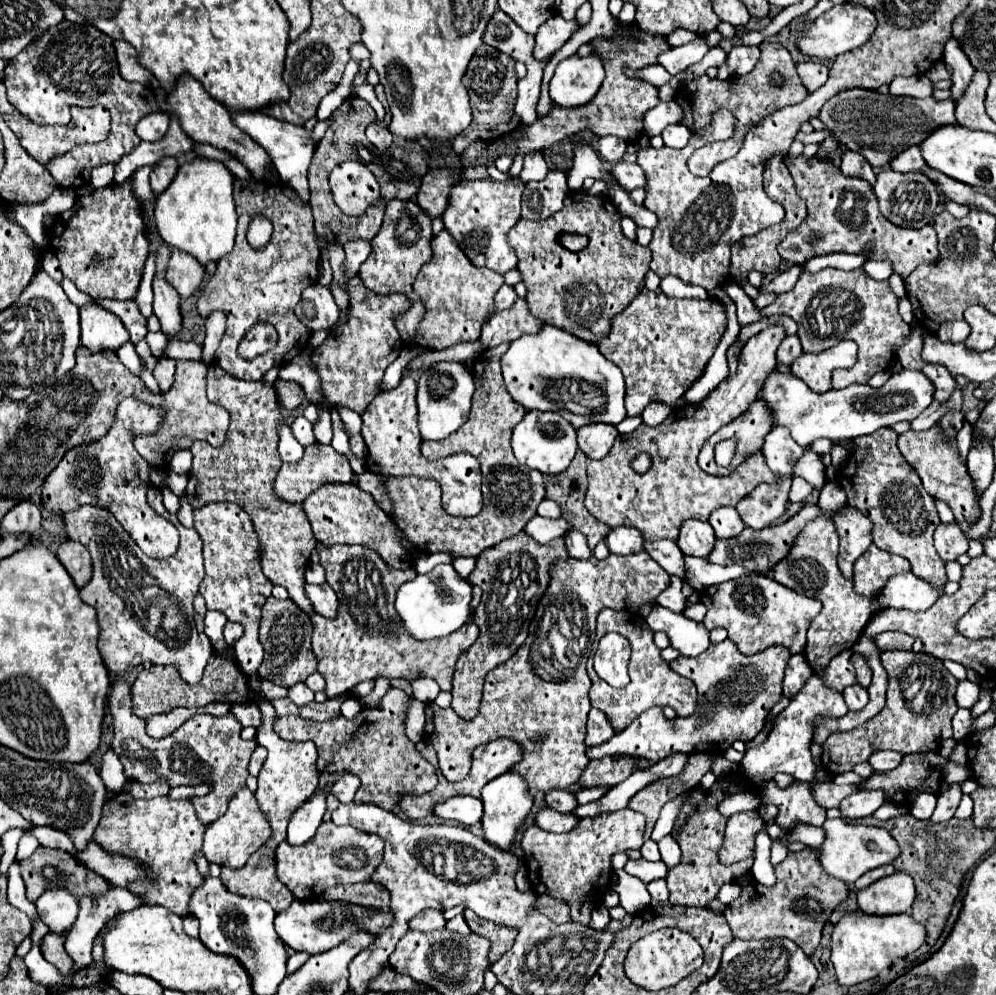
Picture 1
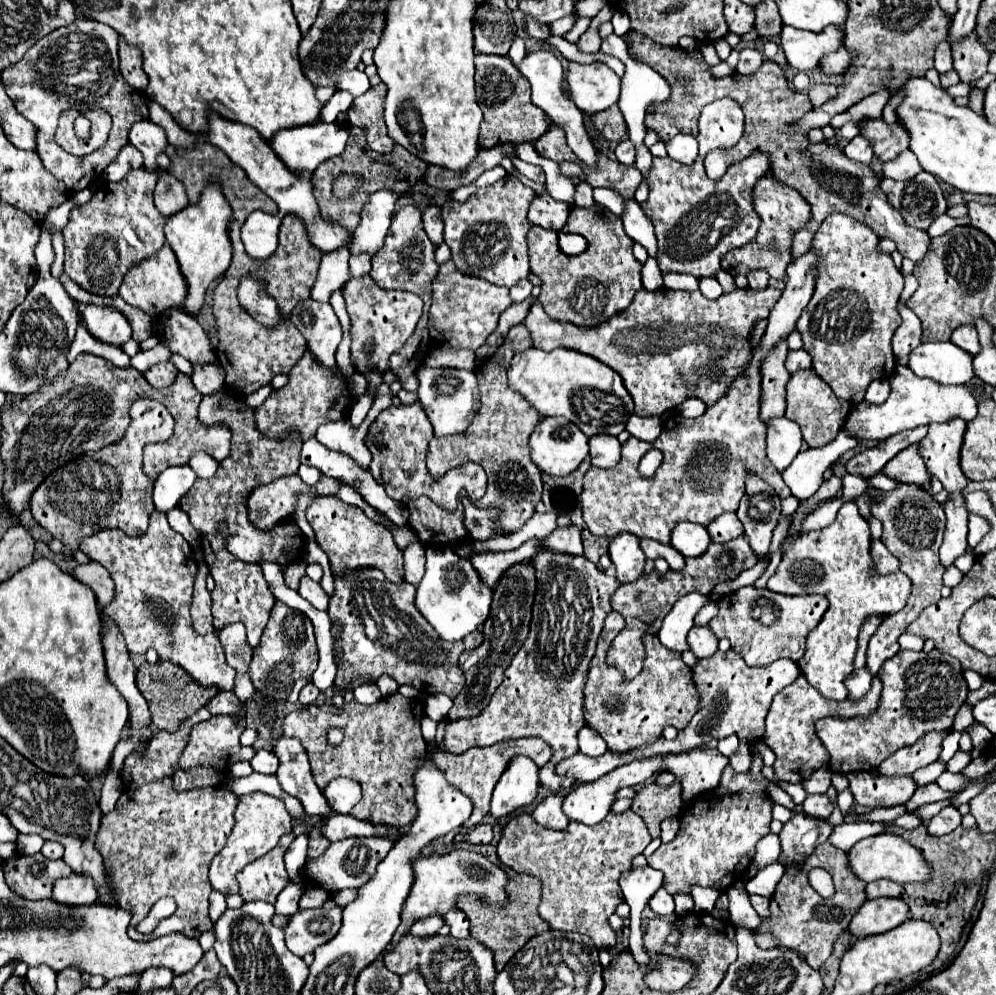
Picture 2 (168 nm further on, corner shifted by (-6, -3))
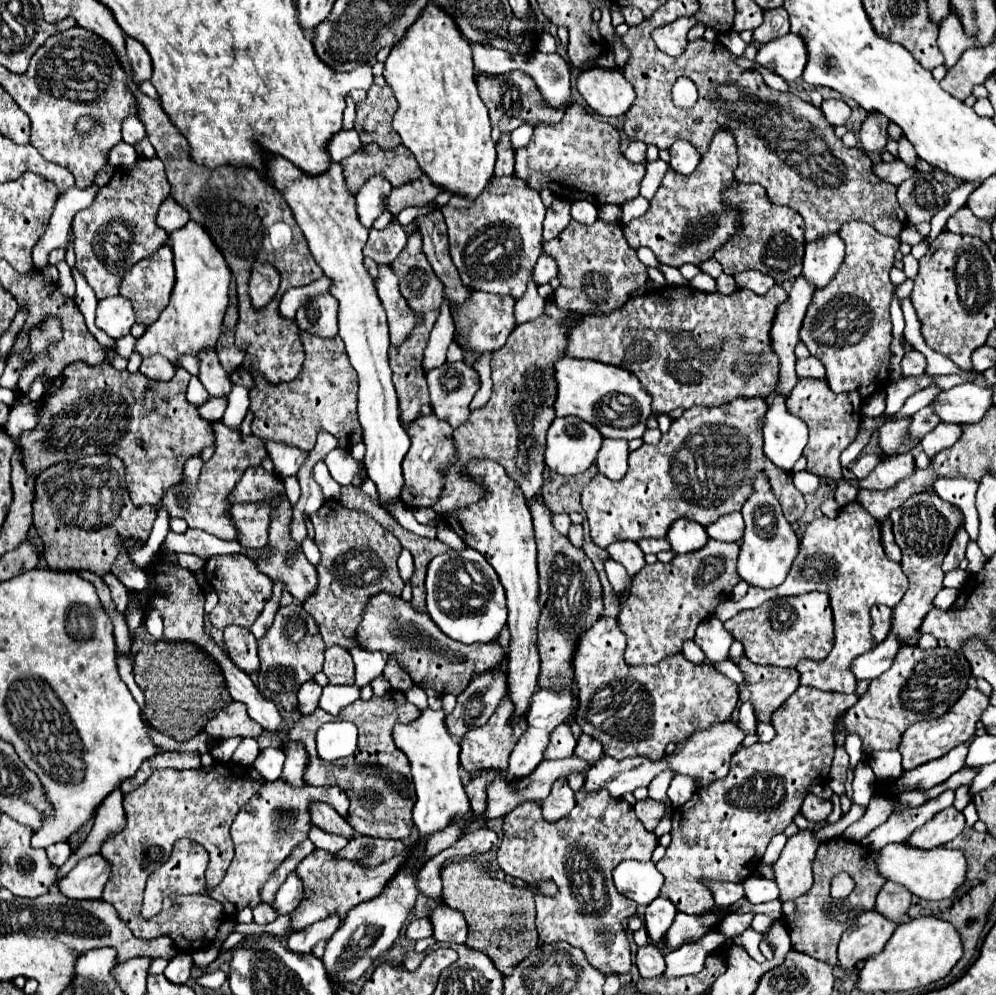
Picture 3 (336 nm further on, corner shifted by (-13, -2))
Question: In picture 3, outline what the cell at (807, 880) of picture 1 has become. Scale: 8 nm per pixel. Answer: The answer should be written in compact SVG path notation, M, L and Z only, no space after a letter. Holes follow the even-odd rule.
M835 837L829 841L823 841L819 845L819 853L813 861L813 887L805 895L785 901L783 903L783 921L787 925L787 931L793 941L793 949L807 953L831 967L837 965L837 945L847 931L847 927L855 925L855 921L861 917L861 913L875 909L875 897L883 887L883 877L875 873L875 859L871 849L863 849L859 843L845 841L843 837ZM839 873L847 873L855 881L855 889L845 899L833 899L829 895L831 879Z

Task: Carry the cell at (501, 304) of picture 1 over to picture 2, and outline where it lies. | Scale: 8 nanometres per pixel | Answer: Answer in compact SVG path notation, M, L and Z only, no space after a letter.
M528 278L520 280L516 286L510 288L510 298L512 298L512 302L522 302L522 300L526 300L526 298L530 296L532 288L534 288L534 284L532 284Z

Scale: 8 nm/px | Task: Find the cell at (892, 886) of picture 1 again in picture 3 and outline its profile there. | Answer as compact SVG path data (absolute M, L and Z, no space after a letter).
M867 911L859 917L855 927L847 929L839 943L839 965L851 969L857 961L867 959L871 953L883 951L883 945L889 941L897 923L887 919L879 911Z

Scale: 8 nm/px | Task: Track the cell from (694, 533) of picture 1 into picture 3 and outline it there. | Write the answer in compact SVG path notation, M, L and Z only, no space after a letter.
M677 519L675 525L671 525L667 541L671 543L675 553L691 553L697 549L703 549L709 541L709 535L703 525L691 521L691 519Z

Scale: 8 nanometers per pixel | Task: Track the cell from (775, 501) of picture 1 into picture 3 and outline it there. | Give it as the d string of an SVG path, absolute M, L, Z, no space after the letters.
M757 473L753 479L753 493L747 499L747 503L741 509L745 519L745 535L741 539L741 553L737 561L737 569L741 579L745 579L751 585L771 589L785 581L791 563L799 549L799 539L793 533L789 521L785 519L781 505L769 485L769 479L765 473Z

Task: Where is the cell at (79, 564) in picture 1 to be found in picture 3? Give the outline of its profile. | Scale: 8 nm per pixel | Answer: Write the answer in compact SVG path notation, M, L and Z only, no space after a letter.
M105 573L103 575L103 581L107 583L107 587L111 589L111 597L113 597L113 601L115 601L115 605L117 605L117 611L125 611L125 607L127 607L127 601L129 601L129 591L127 591L127 587L113 575L113 573Z

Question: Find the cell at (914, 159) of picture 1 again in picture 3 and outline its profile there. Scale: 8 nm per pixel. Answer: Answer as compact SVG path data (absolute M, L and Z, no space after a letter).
M895 159L891 163L877 163L875 165L875 173L879 173L879 177L883 177L883 181L887 181L887 183L901 185L905 179L913 177L917 173L917 169L915 167L909 167L901 159Z

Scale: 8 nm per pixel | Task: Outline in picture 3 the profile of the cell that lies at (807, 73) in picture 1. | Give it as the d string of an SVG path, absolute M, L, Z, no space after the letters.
M825 99L823 113L831 125L843 125L849 119L849 105L839 99Z

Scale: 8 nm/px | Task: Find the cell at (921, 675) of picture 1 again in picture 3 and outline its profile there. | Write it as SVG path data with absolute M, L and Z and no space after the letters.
M903 645L895 655L893 665L883 675L879 675L879 679L869 683L865 695L857 701L857 705L847 709L839 717L839 723L849 735L857 733L861 737L861 749L867 761L875 751L897 749L903 733L913 723L933 721L945 715L965 693L965 689L969 687L969 679L971 665L961 653L955 653L947 647L925 651L919 647Z

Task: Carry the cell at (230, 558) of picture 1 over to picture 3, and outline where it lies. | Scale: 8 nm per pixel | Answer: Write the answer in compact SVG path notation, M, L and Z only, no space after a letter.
M215 555L205 563L205 573L209 575L209 583L219 595L219 603L209 613L211 625L217 629L225 629L227 625L241 625L249 629L271 597L271 579L261 573L251 559L243 555Z

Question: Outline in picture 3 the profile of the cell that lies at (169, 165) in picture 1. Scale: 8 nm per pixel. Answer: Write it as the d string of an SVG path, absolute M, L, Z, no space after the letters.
M167 197L157 213L157 225L163 227L167 233L183 227L189 221L189 213L185 207L181 207L173 197Z

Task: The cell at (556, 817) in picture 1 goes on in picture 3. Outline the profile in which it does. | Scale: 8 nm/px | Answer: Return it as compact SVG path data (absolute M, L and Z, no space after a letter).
M559 779L559 781L553 785L551 795L541 801L543 819L549 821L549 823L559 821L559 819L565 817L573 807L575 807L575 793L571 791L571 787L567 785L565 779Z

